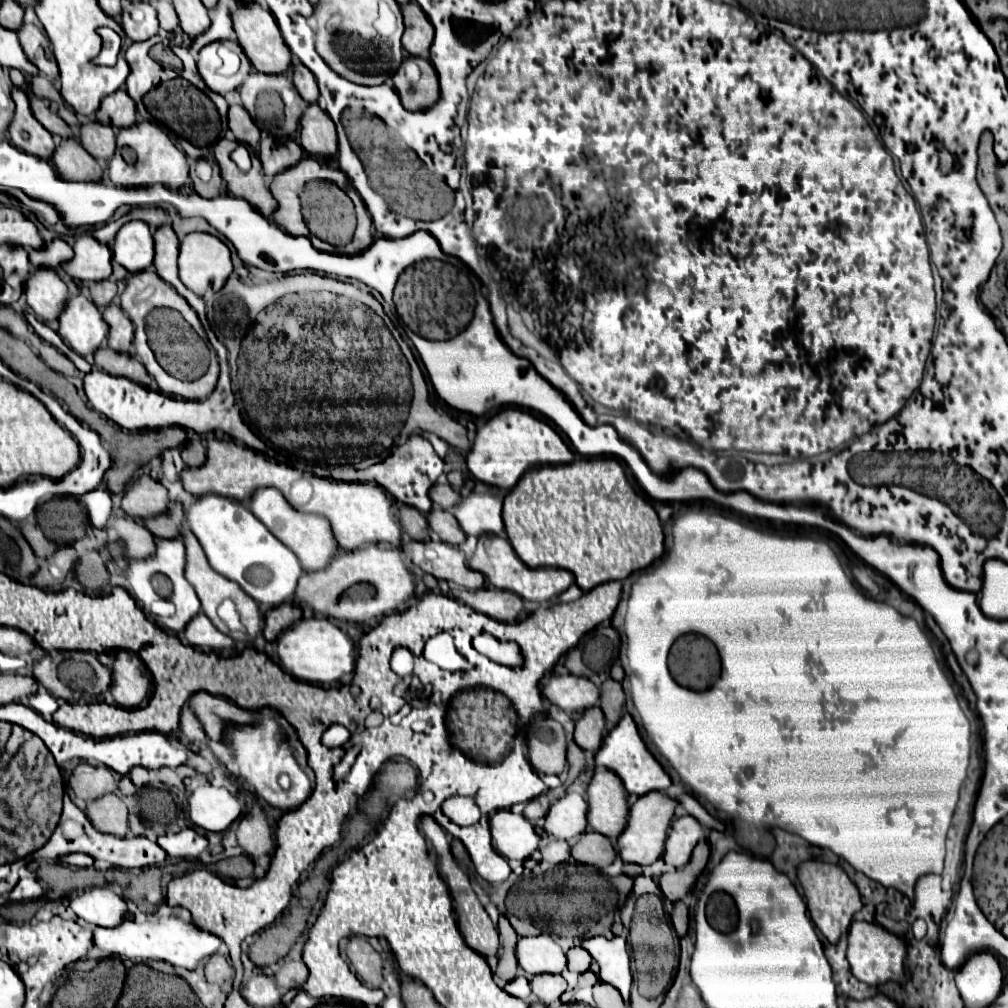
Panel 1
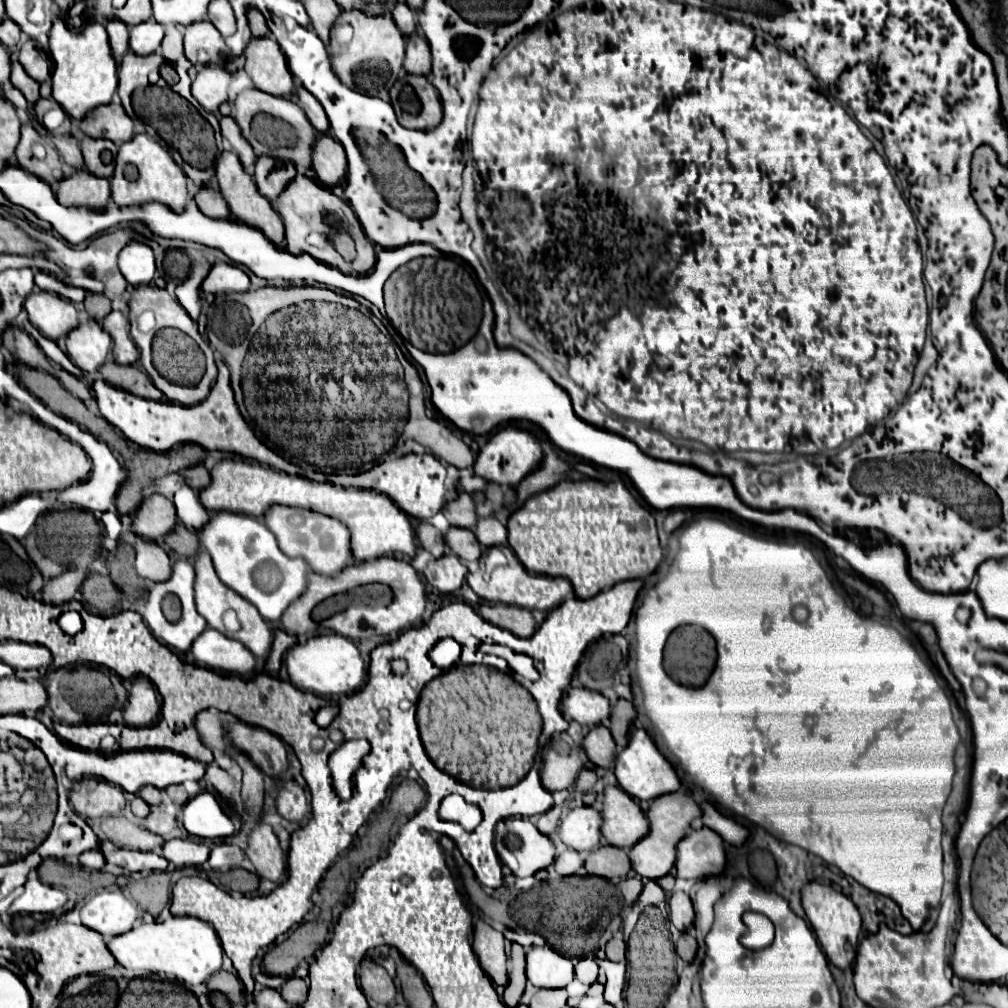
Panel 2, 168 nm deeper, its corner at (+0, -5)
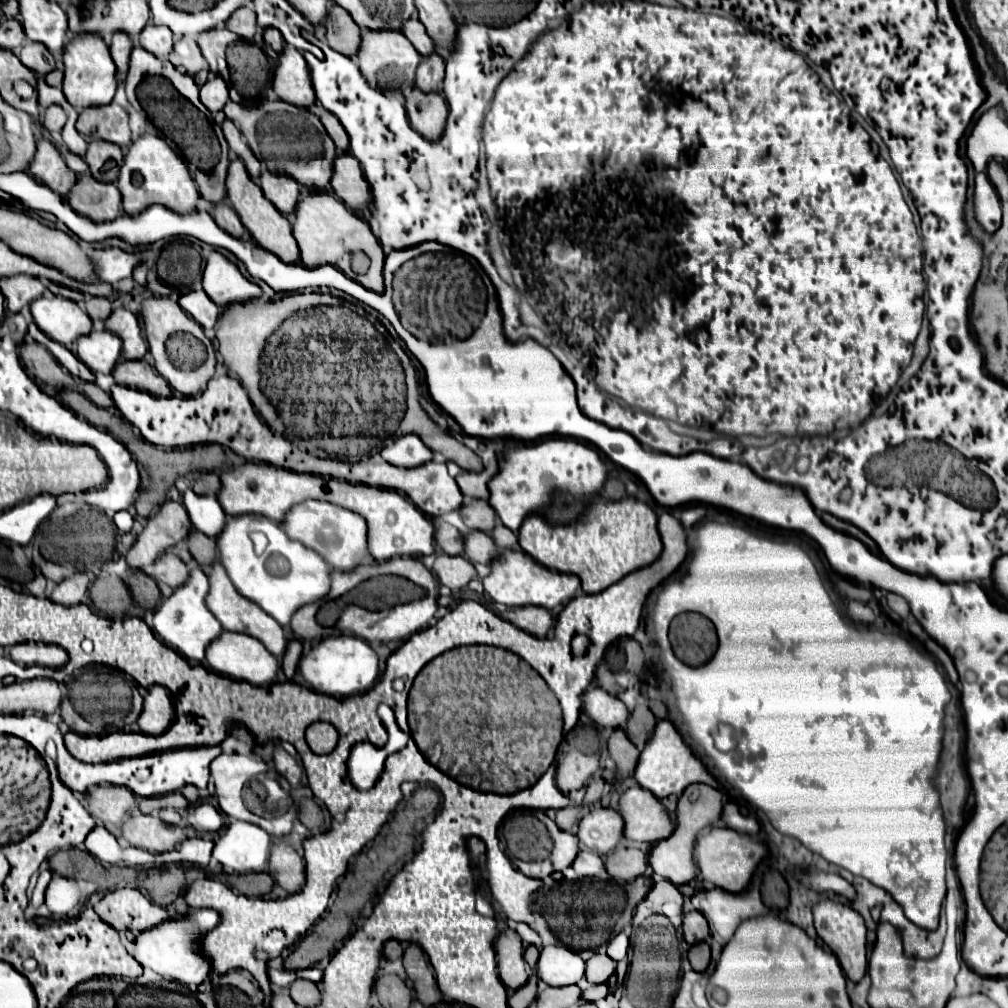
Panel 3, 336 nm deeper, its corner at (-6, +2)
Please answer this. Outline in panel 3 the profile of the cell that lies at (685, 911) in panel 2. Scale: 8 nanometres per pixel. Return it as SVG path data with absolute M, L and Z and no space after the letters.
M689 912L684 916L682 930L688 944L698 944L708 936L708 922L700 912Z

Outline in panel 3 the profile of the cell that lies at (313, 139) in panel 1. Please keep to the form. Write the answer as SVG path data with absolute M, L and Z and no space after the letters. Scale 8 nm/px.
M340 152L334 160L334 174L330 180L330 186L334 194L346 202L346 206L358 214L362 214L362 208L368 208L370 204L370 188L364 180L364 174L360 170L360 162L348 154Z

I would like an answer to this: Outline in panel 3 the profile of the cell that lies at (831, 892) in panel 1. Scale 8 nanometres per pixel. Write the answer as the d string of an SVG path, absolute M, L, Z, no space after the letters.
M824 898L818 900L814 906L814 926L818 936L824 940L824 944L830 946L830 950L836 954L840 968L844 970L844 974L852 980L858 982L862 980L862 976L866 974L866 926L864 926L864 918L850 906L840 904L836 900Z

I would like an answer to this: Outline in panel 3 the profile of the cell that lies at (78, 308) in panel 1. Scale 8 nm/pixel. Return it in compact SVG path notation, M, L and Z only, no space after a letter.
M92 330L90 334L78 338L78 358L92 370L110 374L120 358L122 342L116 334L108 330Z

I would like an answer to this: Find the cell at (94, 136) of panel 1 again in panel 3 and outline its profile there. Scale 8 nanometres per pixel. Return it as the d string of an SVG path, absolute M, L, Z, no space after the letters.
M92 140L88 144L88 152L84 160L90 166L90 172L100 182L116 182L118 170L124 162L122 150L106 140Z

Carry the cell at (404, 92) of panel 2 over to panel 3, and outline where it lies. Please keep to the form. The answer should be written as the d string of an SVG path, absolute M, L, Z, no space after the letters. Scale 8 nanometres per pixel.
M418 86L410 88L404 100L410 126L418 130L426 140L438 140L444 132L448 106L440 92L424 94Z

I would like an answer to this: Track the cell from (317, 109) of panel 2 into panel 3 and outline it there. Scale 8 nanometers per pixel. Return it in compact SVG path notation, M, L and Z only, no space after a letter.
M320 108L320 120L322 120L328 136L334 140L336 148L342 152L348 152L348 134L342 128L342 124L338 122L338 118L334 118L334 114L330 114L326 108Z

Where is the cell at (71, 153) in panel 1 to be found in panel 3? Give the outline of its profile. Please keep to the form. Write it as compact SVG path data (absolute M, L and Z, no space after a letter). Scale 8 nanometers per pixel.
M84 174L70 194L66 196L68 204L82 216L92 218L94 222L104 222L104 220L114 220L116 216L122 214L120 210L120 192L116 184L104 184L92 178L92 174Z

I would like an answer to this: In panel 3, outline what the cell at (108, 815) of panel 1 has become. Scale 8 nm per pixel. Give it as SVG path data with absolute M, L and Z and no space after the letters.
M152 814L132 816L122 824L122 836L136 848L148 852L168 852L174 850L184 834L180 826L172 826L162 822Z

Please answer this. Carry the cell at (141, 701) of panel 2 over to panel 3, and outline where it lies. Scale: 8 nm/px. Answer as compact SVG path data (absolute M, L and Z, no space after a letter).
M150 686L144 698L144 710L138 718L140 732L162 734L174 720L174 704L164 686Z

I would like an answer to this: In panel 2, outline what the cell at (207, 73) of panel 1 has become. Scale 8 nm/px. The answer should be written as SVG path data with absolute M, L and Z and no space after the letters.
M210 65L198 71L192 83L194 99L208 111L218 115L218 107L228 99L226 91L232 75L222 65Z

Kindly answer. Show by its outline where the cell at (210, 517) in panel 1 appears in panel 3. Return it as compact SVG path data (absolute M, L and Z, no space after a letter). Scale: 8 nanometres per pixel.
M258 514L228 516L222 534L216 538L218 556L232 584L242 596L256 602L276 622L286 626L290 616L304 604L316 602L330 590L332 566L314 550L292 542L278 522Z

